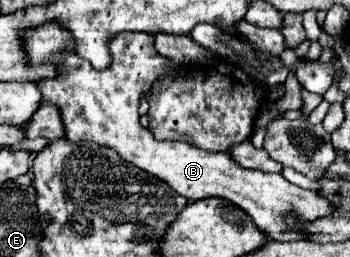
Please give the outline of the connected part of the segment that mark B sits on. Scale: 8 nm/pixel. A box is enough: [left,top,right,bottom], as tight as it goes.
[21,20,331,240]

